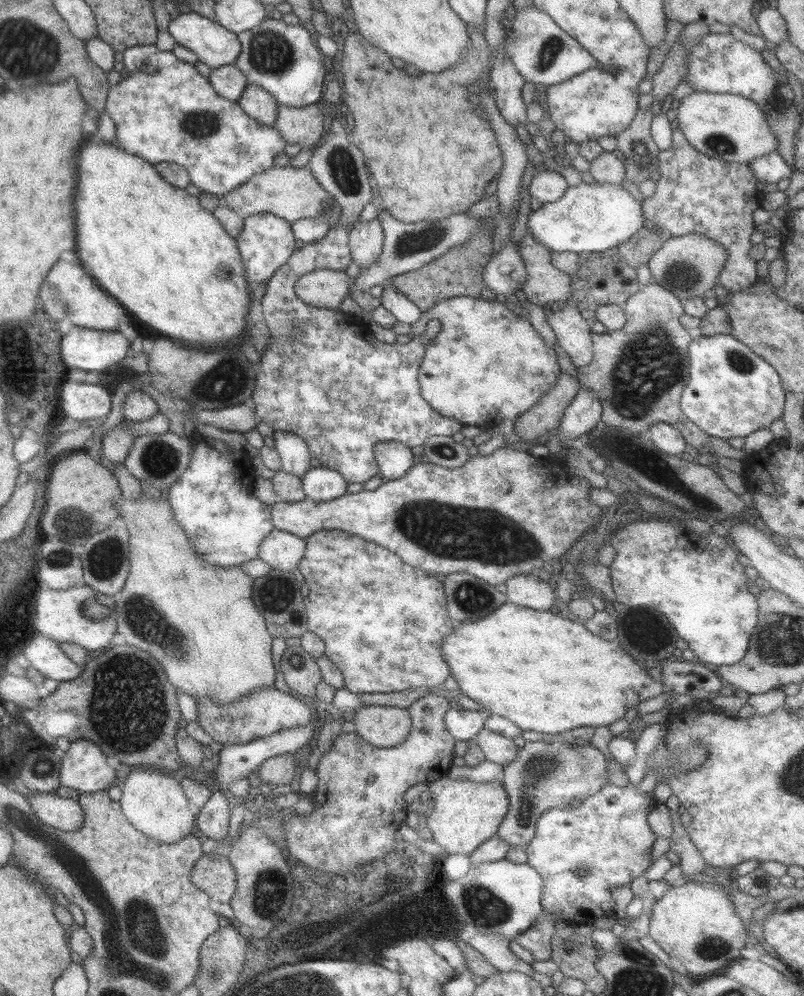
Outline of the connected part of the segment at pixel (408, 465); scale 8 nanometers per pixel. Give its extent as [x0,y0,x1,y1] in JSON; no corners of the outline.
[374,441,414,480]

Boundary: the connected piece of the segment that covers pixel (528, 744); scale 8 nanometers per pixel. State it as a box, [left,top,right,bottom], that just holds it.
[497,735,610,846]

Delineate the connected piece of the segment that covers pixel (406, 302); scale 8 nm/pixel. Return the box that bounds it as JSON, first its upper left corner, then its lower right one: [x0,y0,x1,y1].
[379,277,423,324]

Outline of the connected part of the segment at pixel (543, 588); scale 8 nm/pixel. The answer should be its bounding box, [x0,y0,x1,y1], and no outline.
[506,572,556,611]

